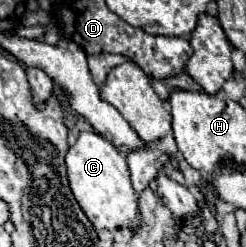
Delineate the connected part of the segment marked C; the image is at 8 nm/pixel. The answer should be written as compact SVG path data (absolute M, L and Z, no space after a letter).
M80 132L76 144L66 152L66 174L74 198L94 224L94 228L140 228L138 196L130 184L130 170L126 156L116 150L112 142L96 132Z

